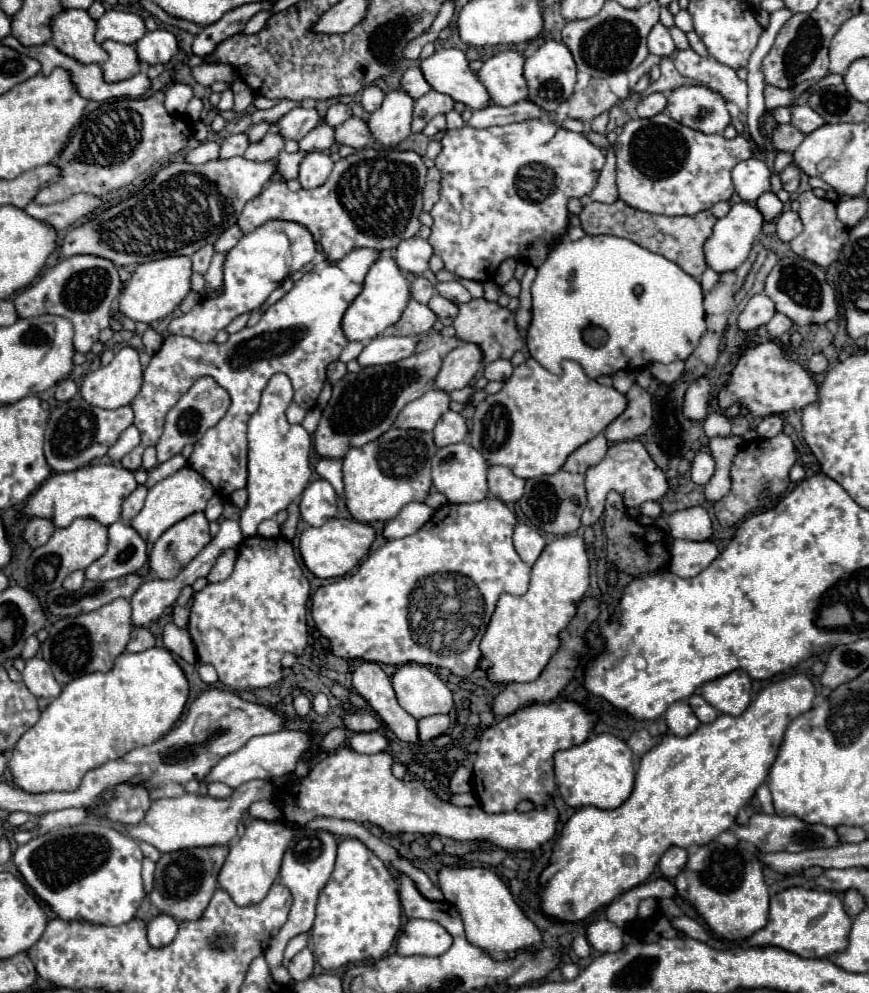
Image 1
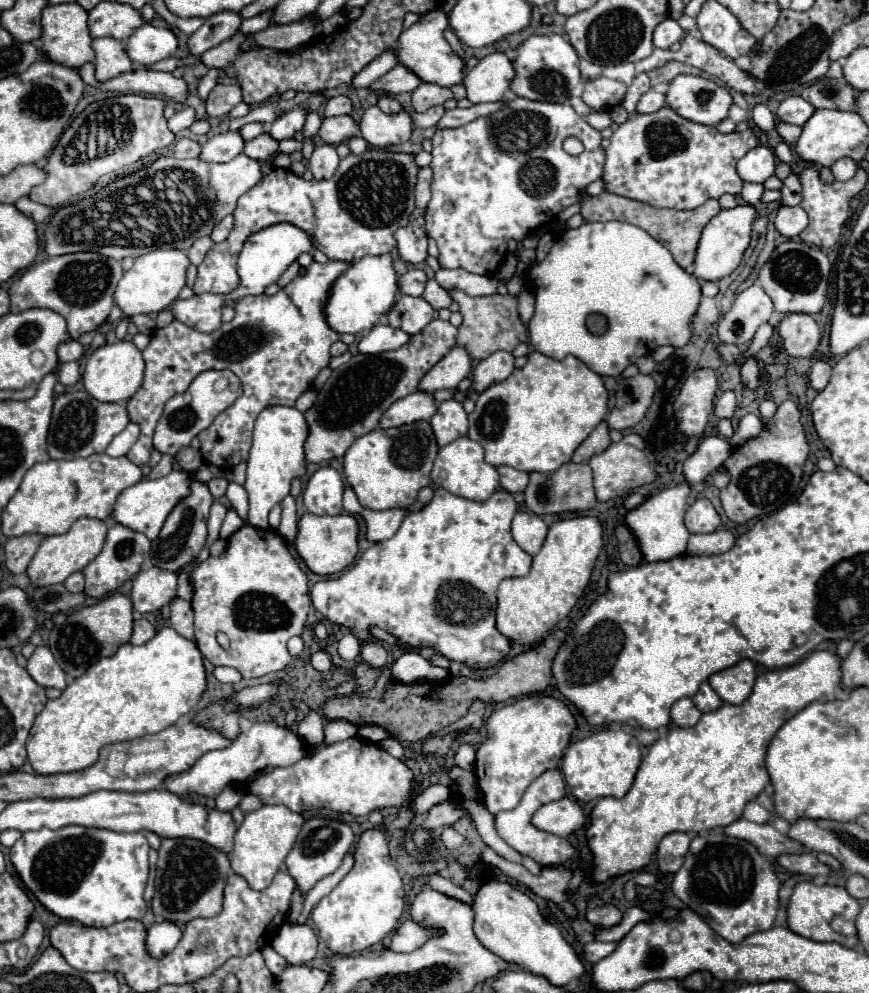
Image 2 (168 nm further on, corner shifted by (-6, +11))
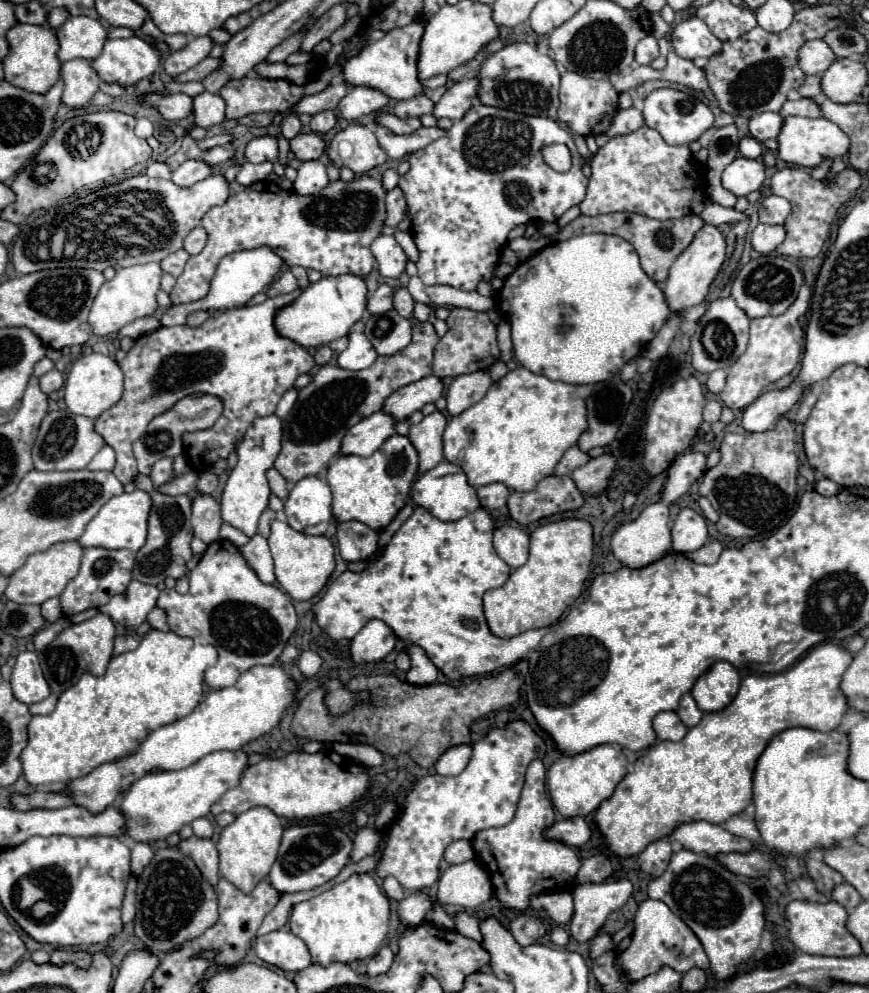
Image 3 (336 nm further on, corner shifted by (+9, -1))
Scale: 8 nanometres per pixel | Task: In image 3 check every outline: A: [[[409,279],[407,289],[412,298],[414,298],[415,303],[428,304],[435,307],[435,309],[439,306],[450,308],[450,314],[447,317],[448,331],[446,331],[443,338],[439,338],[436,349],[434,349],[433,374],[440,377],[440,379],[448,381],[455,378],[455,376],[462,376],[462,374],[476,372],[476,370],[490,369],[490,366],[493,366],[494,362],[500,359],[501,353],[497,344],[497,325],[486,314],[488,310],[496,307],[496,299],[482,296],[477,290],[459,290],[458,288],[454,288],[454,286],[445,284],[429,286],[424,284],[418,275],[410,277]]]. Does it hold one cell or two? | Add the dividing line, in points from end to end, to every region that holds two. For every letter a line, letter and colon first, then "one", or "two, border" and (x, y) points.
A: two, border (450, 308), (452, 306), (464, 307), (485, 313)

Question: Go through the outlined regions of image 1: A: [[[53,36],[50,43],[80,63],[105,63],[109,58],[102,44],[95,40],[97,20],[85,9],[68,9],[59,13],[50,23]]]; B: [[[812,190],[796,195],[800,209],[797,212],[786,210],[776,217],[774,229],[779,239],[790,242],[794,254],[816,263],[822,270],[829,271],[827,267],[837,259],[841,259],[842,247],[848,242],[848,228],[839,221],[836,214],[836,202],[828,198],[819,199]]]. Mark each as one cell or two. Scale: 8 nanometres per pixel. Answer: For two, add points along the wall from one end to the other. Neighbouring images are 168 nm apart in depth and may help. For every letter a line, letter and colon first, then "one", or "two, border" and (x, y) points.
A: one
B: two, border (798, 213), (803, 229), (790, 242)

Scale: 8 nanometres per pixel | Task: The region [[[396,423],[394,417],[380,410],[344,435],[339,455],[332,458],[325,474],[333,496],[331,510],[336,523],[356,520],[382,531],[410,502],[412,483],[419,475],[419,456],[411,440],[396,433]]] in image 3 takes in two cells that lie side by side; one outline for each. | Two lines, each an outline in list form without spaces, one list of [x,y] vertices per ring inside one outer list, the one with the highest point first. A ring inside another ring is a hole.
[[[383,410],[371,414],[346,432],[339,454],[372,455],[385,440],[395,436],[396,423],[394,417]]]
[[[395,434],[368,457],[339,454],[332,458],[325,478],[333,501],[331,510],[336,523],[356,520],[382,531],[396,513],[410,502],[412,483],[419,475],[419,456],[407,436]]]

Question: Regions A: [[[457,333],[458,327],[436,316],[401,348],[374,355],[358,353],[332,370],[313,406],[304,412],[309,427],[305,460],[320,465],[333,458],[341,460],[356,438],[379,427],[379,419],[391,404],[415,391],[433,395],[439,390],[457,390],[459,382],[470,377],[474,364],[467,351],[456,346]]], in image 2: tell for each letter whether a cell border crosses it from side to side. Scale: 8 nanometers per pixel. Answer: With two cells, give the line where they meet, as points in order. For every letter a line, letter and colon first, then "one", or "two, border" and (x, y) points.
A: two, border (455, 346), (418, 382), (418, 390)

